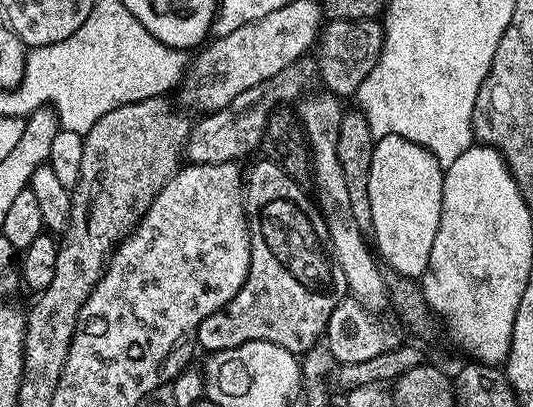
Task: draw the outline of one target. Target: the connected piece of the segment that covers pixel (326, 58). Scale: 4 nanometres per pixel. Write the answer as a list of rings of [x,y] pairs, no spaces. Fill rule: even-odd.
[[[379,20],[328,21],[314,46],[314,60],[319,80],[324,80],[323,88],[341,99],[351,98],[358,87],[362,87],[362,79],[374,71],[374,63],[378,63],[383,46],[384,26]]]

